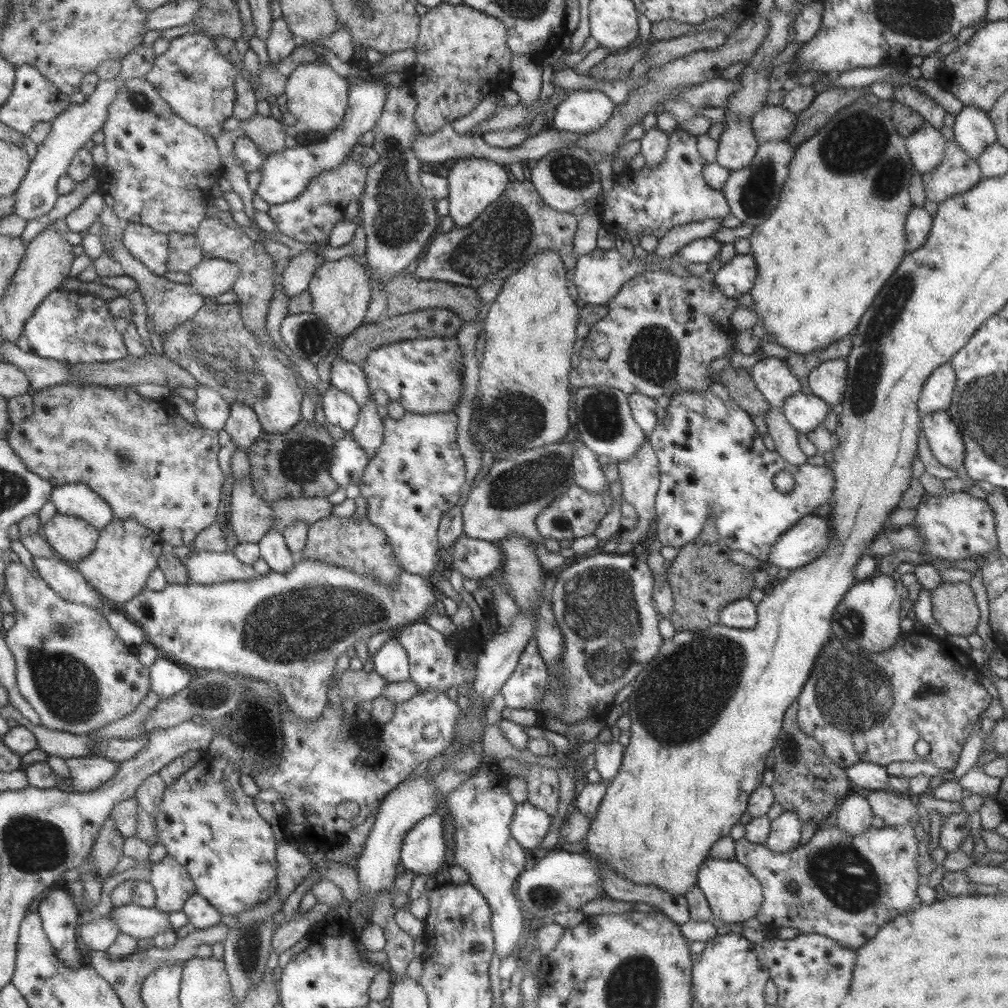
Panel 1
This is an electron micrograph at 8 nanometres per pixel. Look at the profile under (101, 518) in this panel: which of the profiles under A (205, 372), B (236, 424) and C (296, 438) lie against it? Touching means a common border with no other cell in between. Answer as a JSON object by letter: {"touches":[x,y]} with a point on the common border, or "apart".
{"A":"apart","B":"apart","C":"apart"}

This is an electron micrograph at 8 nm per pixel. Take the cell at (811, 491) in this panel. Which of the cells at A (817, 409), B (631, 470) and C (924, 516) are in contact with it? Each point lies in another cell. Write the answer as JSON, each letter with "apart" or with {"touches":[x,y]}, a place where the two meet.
{"A":"apart","B":{"touches":[658,476]},"C":"apart"}

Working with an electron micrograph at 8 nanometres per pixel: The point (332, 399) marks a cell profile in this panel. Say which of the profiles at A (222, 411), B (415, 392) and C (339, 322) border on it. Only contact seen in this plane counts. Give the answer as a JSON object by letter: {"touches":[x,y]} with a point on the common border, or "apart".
{"A":"apart","B":"apart","C":"apart"}

